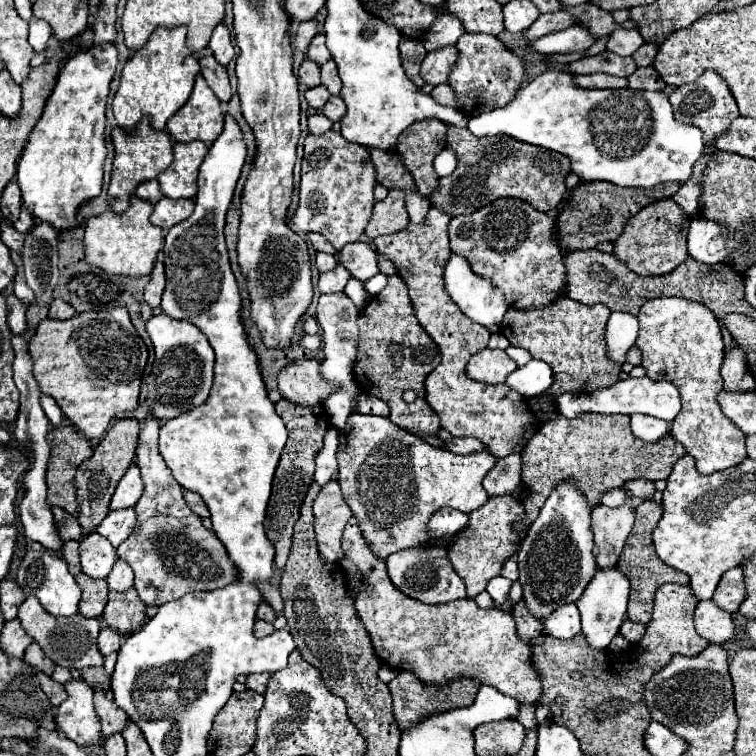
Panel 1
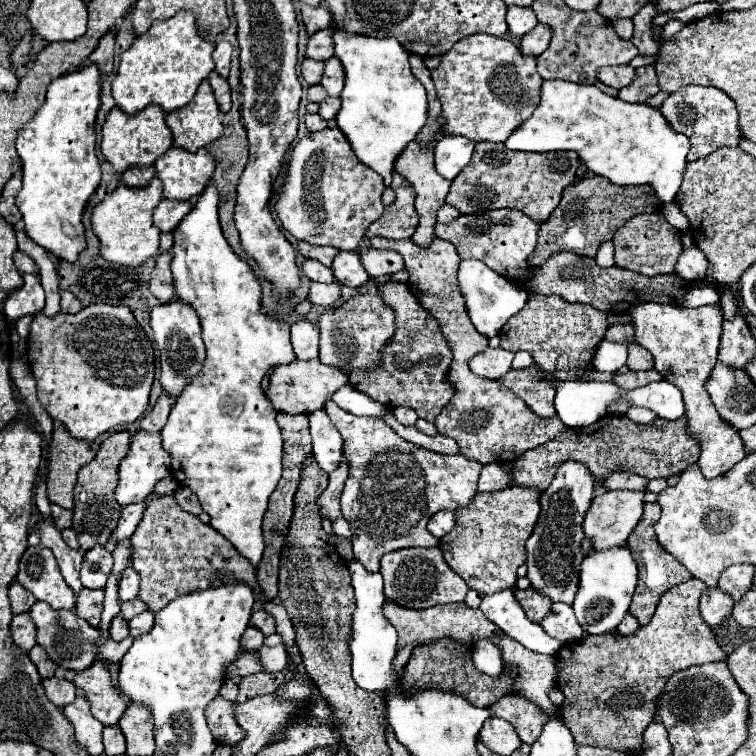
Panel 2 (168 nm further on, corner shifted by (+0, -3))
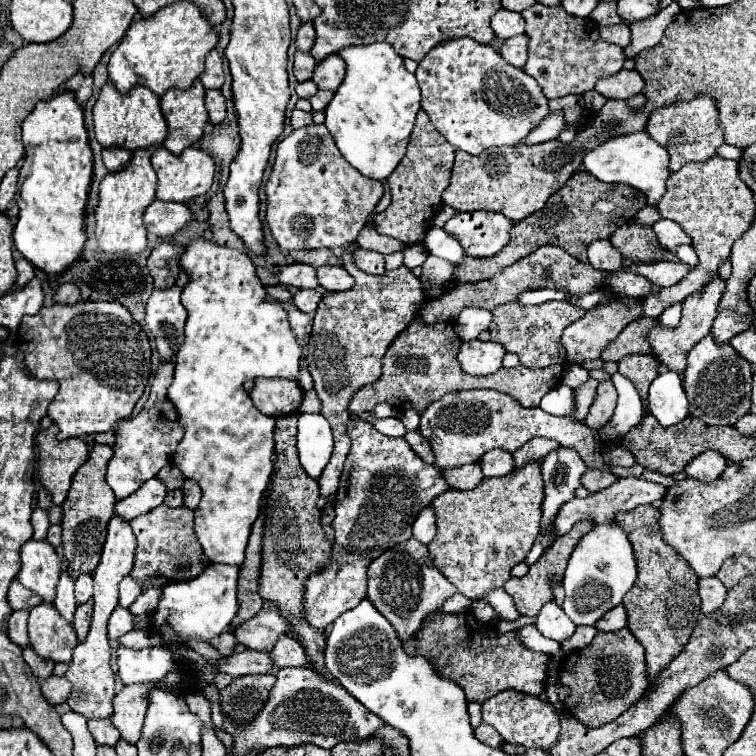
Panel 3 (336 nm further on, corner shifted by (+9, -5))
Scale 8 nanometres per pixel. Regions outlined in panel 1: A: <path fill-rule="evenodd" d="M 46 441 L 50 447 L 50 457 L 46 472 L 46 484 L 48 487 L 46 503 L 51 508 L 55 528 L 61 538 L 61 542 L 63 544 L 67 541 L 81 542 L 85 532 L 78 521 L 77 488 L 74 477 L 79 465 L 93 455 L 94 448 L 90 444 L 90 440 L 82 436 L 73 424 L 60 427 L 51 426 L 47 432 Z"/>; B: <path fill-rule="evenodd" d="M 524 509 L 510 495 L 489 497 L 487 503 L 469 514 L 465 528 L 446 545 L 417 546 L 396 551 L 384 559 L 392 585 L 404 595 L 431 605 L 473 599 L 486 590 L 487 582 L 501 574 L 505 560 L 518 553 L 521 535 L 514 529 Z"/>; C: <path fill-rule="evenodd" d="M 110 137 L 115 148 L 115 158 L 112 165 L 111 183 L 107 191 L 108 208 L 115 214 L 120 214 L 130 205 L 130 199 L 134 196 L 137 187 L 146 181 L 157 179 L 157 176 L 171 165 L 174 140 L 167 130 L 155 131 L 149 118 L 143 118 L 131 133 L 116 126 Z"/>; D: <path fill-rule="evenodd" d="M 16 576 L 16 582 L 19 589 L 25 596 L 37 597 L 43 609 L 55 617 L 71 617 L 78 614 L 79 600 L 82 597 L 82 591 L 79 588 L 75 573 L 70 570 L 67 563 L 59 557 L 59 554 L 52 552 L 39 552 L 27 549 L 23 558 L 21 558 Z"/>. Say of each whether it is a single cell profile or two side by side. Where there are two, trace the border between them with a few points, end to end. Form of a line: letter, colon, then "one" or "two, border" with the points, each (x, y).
A: two, border (51, 508), (58, 506), (66, 512), (76, 515)
B: two, border (444, 546), (452, 568), (464, 582), (466, 597)
C: one
D: one

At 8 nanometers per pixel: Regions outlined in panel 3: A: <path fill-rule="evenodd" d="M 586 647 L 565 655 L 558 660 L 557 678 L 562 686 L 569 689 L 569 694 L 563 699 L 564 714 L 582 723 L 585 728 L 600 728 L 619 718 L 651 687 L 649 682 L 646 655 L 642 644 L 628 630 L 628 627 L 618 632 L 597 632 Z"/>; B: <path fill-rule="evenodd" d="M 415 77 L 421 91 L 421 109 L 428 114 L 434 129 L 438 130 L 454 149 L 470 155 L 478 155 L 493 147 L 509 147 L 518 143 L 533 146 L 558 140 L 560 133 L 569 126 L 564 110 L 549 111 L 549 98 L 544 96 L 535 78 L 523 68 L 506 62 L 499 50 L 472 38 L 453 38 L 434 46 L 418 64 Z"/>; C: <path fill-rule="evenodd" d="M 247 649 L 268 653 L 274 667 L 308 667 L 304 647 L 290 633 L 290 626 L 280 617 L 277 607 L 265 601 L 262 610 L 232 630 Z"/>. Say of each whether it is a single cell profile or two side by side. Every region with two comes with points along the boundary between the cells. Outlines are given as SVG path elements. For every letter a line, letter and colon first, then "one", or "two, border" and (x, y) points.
A: one
B: two, border (549, 111), (534, 127), (518, 142)
C: two, border (290, 635), (283, 633), (266, 652)

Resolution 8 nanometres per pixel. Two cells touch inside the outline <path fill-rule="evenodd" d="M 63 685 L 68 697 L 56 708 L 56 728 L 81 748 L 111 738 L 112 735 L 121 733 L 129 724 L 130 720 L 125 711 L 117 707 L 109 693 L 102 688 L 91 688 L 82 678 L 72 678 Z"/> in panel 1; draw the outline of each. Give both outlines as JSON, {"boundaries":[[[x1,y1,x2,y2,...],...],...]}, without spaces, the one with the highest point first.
{"boundaries":[[[72,678,63,685,68,697,56,708,56,728,81,748,103,741,99,716,94,708,95,689,82,678]],[[100,687,94,690,94,708,99,716,103,739,121,733,130,722,125,711,117,707,109,693]]]}

